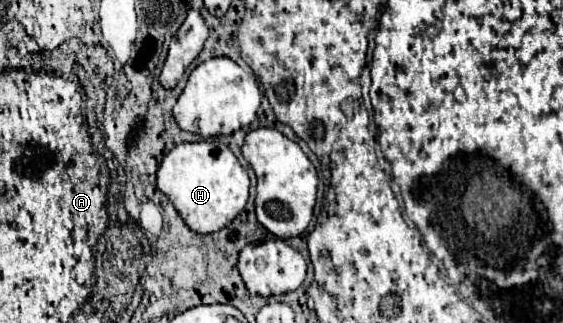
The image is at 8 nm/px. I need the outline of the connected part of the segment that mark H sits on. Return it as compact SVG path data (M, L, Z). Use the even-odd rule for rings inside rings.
M203 140L175 146L161 162L157 170L157 188L171 200L183 222L197 234L211 234L225 228L247 204L249 198L249 174L237 162L235 154L219 140Z

